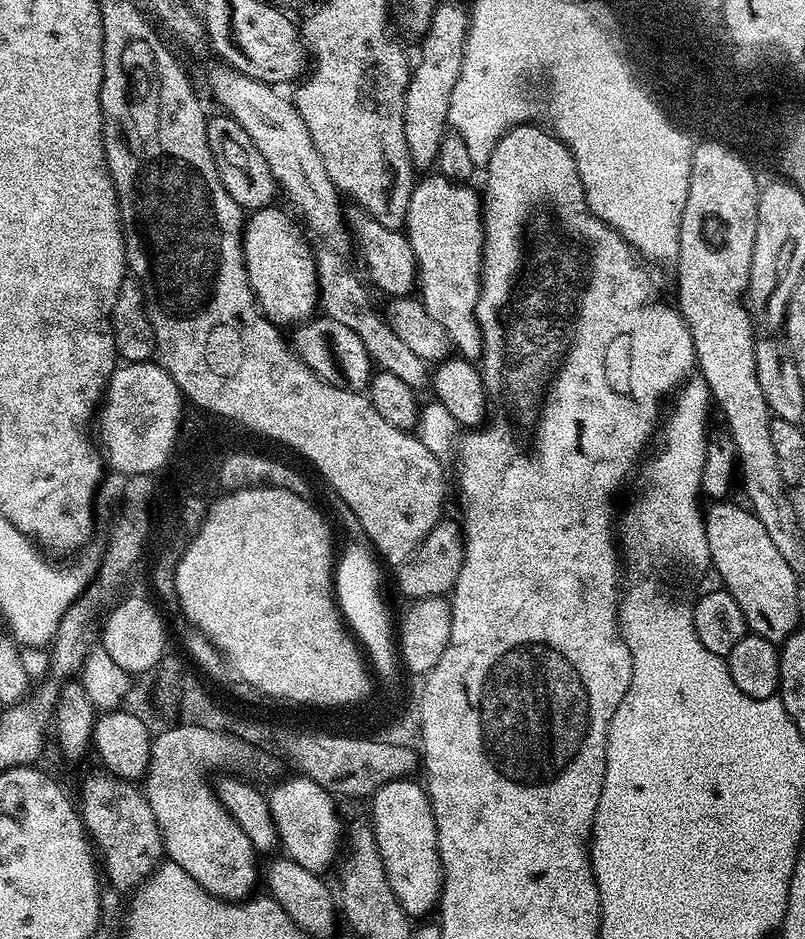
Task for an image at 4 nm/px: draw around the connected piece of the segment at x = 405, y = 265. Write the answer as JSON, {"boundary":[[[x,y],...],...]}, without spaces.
{"boundary":[[[359,206],[347,209],[346,223],[354,252],[356,248],[361,262],[364,263],[363,275],[367,283],[373,289],[376,287],[378,291],[385,292],[385,297],[388,298],[409,295],[416,288],[416,259],[407,235],[395,228],[382,226],[382,222],[378,222]]]}

